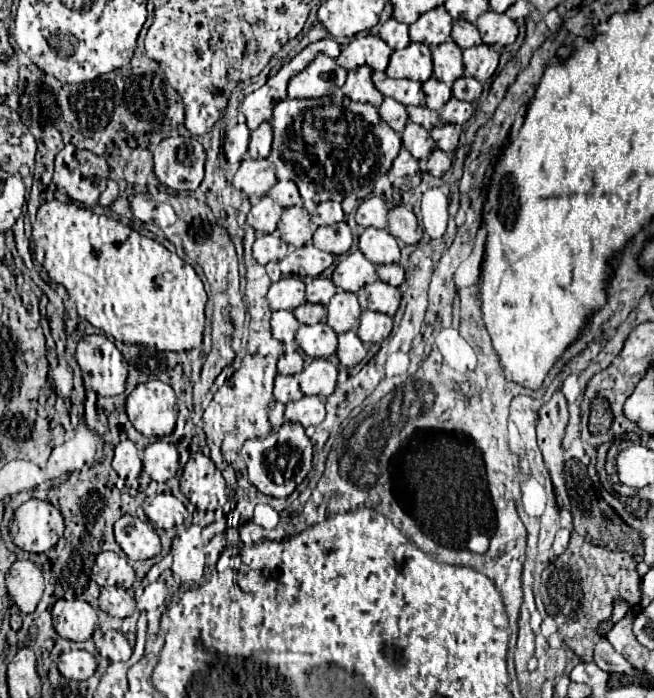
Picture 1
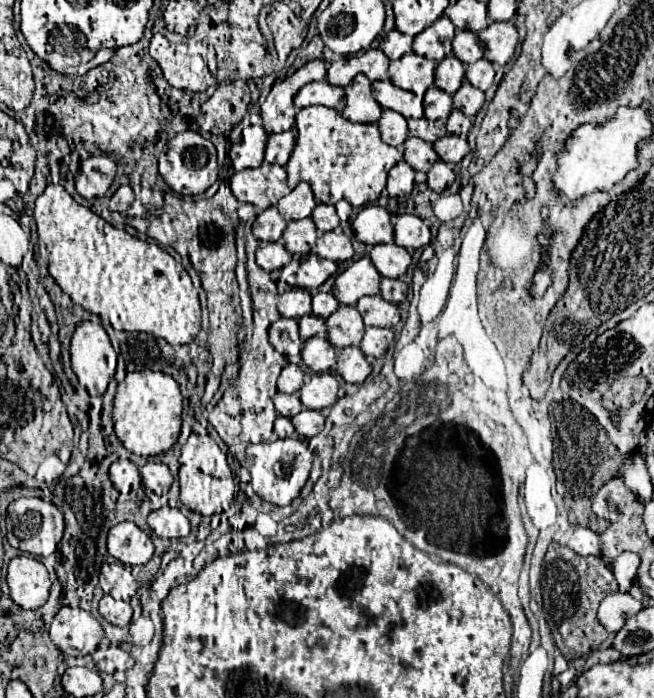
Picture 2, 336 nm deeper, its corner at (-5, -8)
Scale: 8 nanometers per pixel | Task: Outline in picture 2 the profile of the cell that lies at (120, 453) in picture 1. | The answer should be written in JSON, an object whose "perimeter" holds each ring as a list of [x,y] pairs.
{"perimeter":[[[121,458],[117,462],[111,464],[111,482],[115,484],[115,488],[121,492],[121,494],[129,494],[133,490],[139,490],[141,486],[141,476],[139,476],[139,470],[133,462],[129,462],[127,458]]]}

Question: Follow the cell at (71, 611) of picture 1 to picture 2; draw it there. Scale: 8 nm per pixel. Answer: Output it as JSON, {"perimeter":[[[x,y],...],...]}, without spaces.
{"perimeter":[[[61,608],[51,622],[49,636],[67,656],[93,654],[103,638],[101,624],[81,608]]]}

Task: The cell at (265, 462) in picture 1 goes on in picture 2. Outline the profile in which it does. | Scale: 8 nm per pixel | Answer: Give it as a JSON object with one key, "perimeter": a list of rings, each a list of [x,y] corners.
{"perimeter":[[[285,438],[285,440],[277,440],[273,444],[251,444],[247,446],[246,455],[247,467],[241,467],[238,472],[239,479],[243,476],[250,476],[248,481],[253,490],[267,502],[277,504],[277,506],[287,506],[291,504],[293,498],[299,496],[301,488],[305,486],[309,472],[311,472],[311,460],[313,454],[311,450],[295,438]]]}

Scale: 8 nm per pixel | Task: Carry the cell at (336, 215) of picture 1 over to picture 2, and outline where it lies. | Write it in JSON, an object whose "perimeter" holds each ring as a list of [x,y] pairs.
{"perimeter":[[[317,204],[313,214],[311,214],[317,230],[323,234],[323,232],[329,232],[329,230],[335,230],[340,224],[339,216],[335,212],[335,206],[331,204]]]}

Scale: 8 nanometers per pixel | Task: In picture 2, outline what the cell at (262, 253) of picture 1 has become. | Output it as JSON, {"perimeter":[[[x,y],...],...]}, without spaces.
{"perimeter":[[[277,240],[277,242],[263,242],[257,248],[257,264],[265,272],[271,272],[275,268],[283,268],[289,262],[291,262],[291,254],[287,252],[287,248],[283,246],[281,240]]]}

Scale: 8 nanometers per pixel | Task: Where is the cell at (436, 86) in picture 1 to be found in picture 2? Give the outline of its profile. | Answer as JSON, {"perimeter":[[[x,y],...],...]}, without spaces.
{"perimeter":[[[431,86],[425,92],[425,118],[429,120],[447,120],[453,110],[453,100],[447,92]]]}

